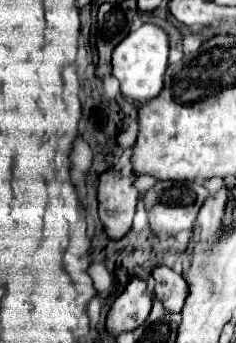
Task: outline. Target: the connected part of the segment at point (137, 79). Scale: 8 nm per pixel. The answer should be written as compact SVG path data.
M142 24L130 32L112 52L112 76L120 82L120 92L134 102L152 100L164 86L164 72L168 66L168 36L156 24Z

